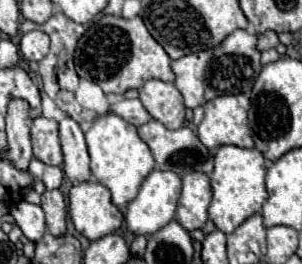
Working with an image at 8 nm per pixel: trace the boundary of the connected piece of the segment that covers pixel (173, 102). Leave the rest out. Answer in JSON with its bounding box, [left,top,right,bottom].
[140,79,186,129]

